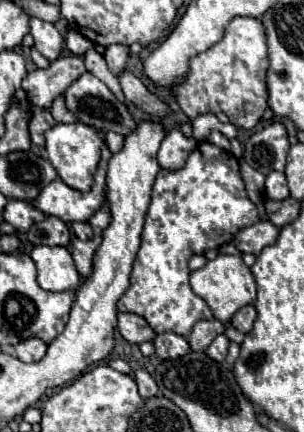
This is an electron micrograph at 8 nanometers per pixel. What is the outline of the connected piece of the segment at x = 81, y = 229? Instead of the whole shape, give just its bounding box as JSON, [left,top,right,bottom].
[72,222,94,240]

